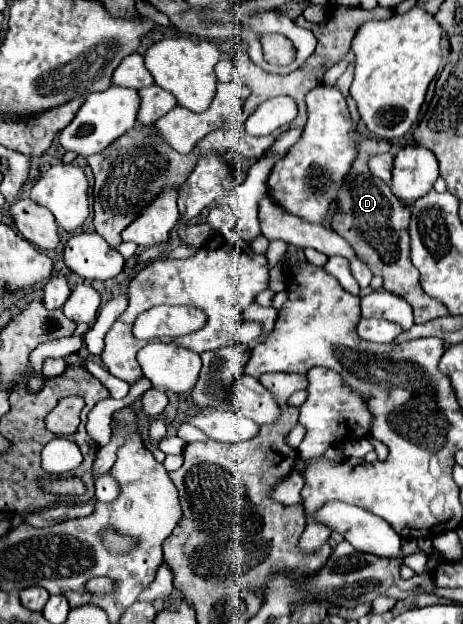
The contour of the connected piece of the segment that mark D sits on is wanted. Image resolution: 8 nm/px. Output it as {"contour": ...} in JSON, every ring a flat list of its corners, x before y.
{"contour":[[363,138,359,142,359,156,353,162,353,168,349,172,347,182,339,190,337,198,337,214,333,216,331,228,341,234,357,252,357,256,371,268,373,274,379,274,385,278,385,290,401,296,407,300,413,308,415,322,423,324,433,318,445,316,447,310,437,302,435,298,429,298,419,284,419,272,411,264,409,258,409,206,405,206,391,188,373,178,373,174,367,168,367,162,371,156,379,152,389,152,391,144,381,138]]}

